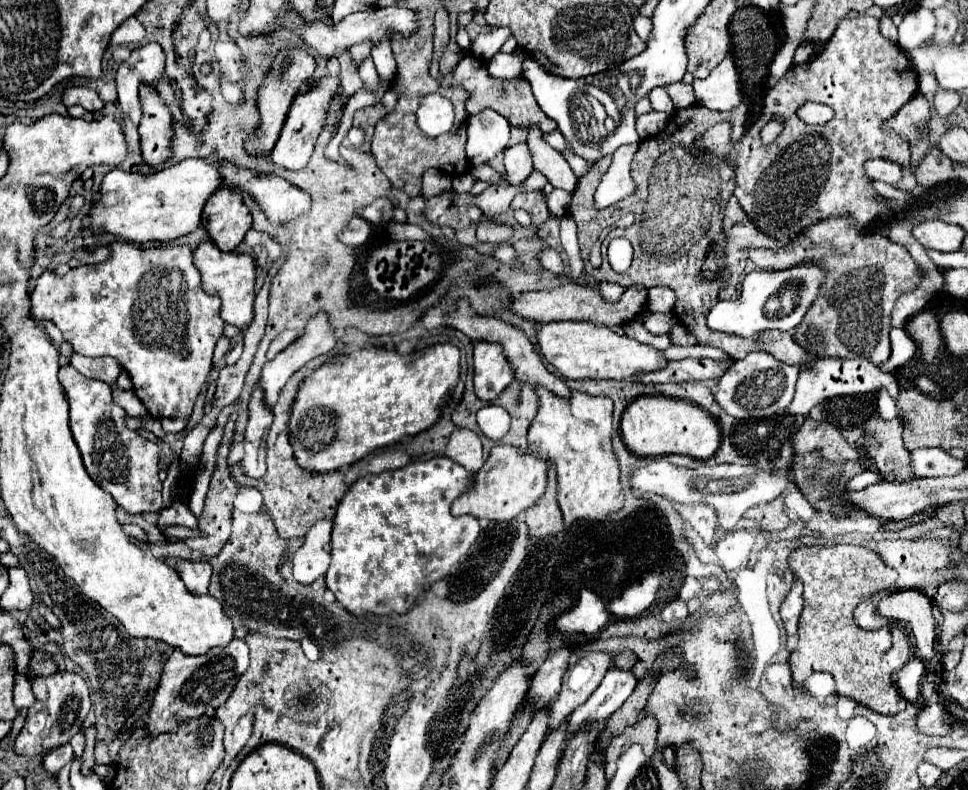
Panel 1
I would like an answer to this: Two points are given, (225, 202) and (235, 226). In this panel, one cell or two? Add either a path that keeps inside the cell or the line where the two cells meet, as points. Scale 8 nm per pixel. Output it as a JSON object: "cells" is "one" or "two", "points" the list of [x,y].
{"cells":"one","points":[[226,215]]}

